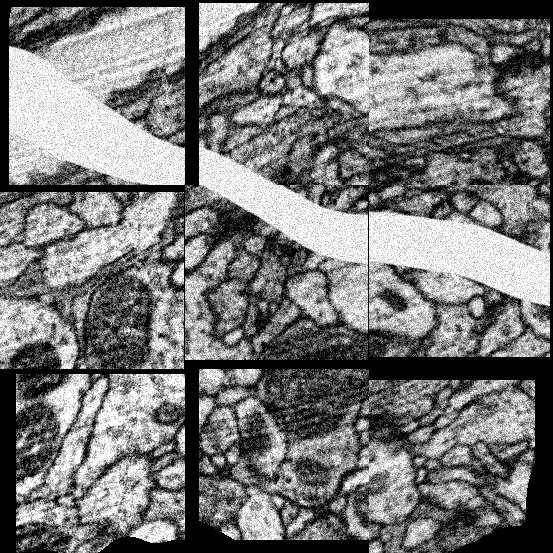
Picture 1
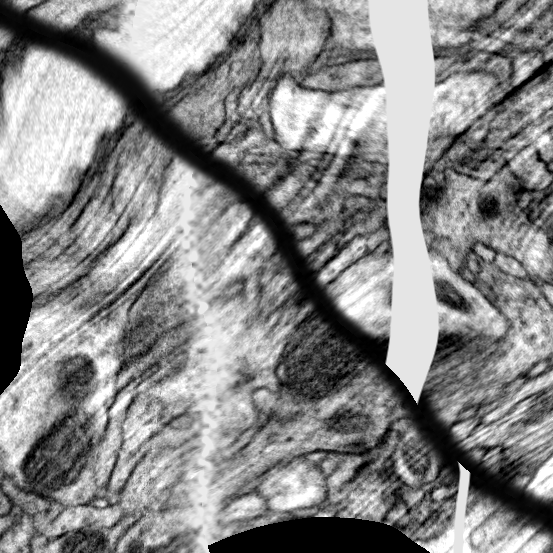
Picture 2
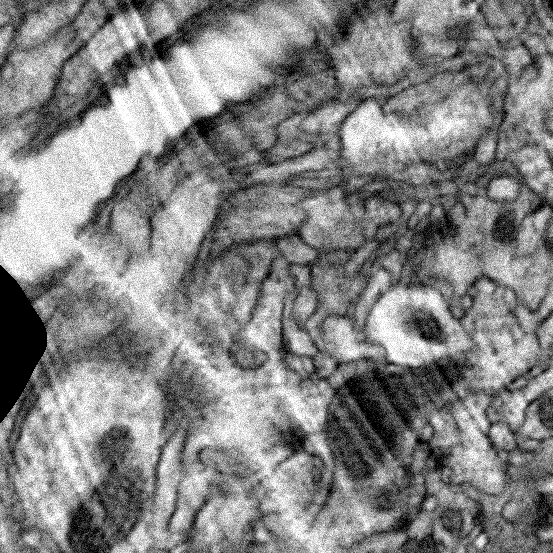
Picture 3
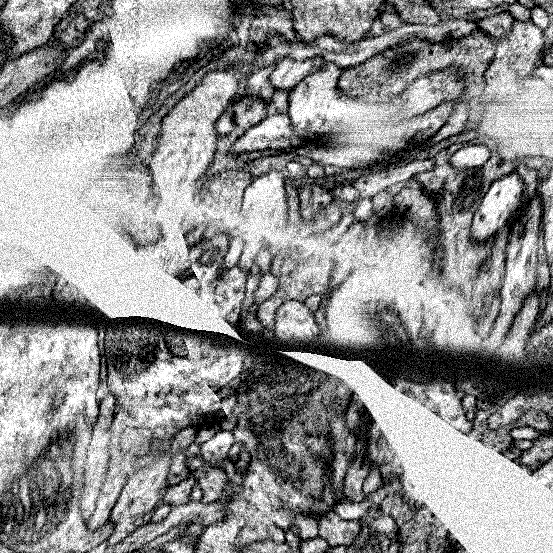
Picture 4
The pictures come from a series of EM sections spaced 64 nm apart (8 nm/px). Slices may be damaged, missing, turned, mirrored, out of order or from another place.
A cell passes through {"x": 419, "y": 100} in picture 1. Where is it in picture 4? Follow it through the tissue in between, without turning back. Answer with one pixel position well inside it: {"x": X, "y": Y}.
{"x": 315, "y": 110}

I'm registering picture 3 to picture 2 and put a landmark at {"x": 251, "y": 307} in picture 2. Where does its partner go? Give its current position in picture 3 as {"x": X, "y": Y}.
{"x": 280, "y": 376}

